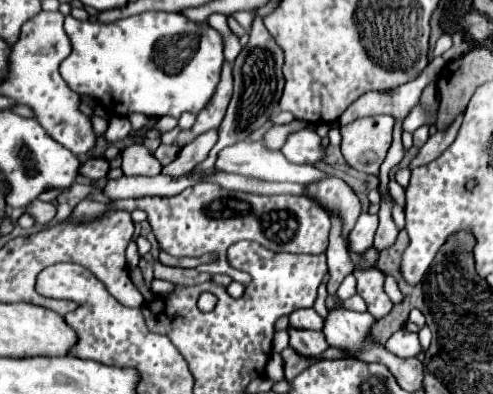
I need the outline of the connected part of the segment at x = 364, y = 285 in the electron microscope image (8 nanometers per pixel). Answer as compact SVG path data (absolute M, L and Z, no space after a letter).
M351 253L351 259L355 263L355 277L357 277L357 293L363 297L363 301L367 303L367 311L375 317L375 319L381 319L385 317L391 309L393 309L393 303L389 301L389 297L385 295L383 291L383 281L385 281L385 275L375 267L375 269L367 269L367 271L361 271L357 265L359 265L359 253Z

